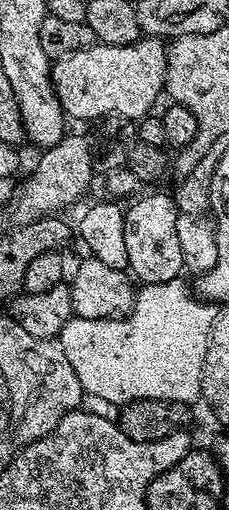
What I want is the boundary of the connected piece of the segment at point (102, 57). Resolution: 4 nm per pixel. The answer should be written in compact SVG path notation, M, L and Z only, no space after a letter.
M139 38L134 44L125 44L124 46L112 46L111 44L93 44L88 50L80 50L74 52L70 56L61 57L53 65L52 79L54 81L54 92L60 98L62 103L62 111L66 113L67 117L73 118L74 116L78 120L96 120L100 116L114 116L113 118L125 118L127 120L137 121L139 118L147 115L151 111L150 108L158 100L158 95L163 95L166 87L166 54L168 48L161 39L158 38Z

